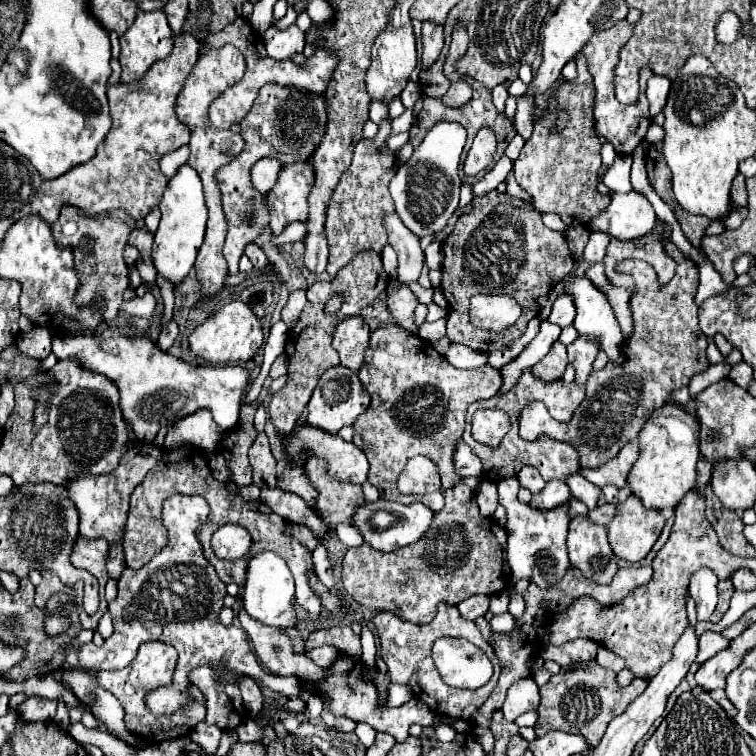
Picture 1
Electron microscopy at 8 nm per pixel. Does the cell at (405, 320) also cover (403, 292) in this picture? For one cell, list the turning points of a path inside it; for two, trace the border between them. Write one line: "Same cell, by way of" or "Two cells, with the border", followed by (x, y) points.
Same cell, by way of (406, 306)

